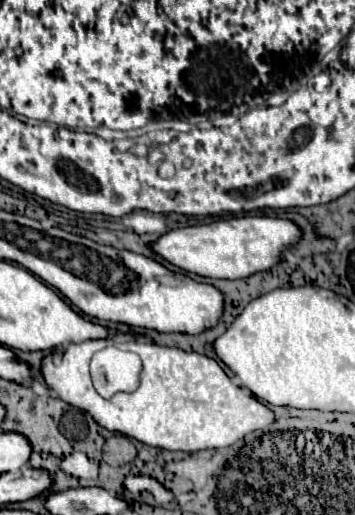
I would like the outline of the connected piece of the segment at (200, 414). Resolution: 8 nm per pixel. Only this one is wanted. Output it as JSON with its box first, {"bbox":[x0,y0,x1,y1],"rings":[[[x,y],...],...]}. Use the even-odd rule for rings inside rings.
{"bbox":[41,338,273,452],"rings":[[[131,338],[63,344],[41,360],[41,374],[57,398],[87,412],[99,426],[163,450],[197,452],[225,448],[249,432],[263,428],[263,424],[267,426],[273,422],[273,412],[253,398],[249,390],[231,384],[231,378],[213,358],[185,352],[175,346],[135,342]],[[105,346],[121,346],[121,350],[139,354],[143,368],[135,392],[117,394],[117,398],[105,400],[95,390],[89,374],[89,360]]]}

